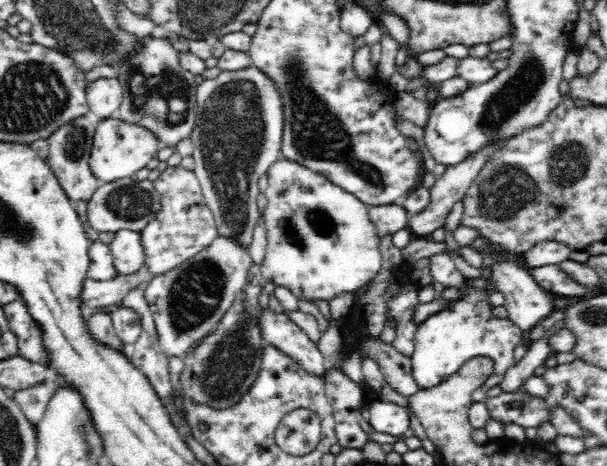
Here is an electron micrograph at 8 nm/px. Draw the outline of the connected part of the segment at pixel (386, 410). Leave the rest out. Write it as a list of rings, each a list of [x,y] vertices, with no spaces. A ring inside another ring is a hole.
[[[383,398],[365,405],[365,417],[377,432],[404,439],[410,434],[408,410]]]

